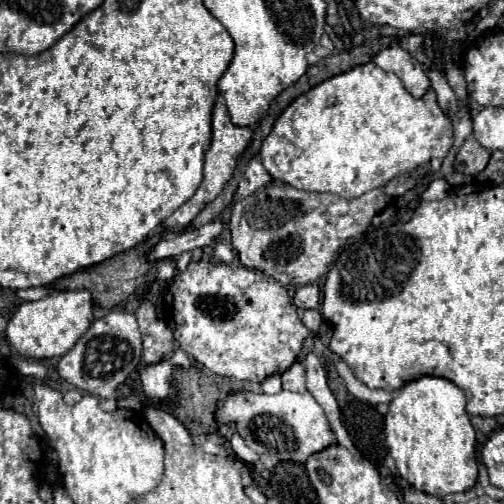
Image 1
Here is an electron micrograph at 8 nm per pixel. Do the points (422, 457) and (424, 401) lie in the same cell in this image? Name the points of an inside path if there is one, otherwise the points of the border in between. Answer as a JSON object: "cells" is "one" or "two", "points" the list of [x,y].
{"cells":"one","points":[[421,429]]}

